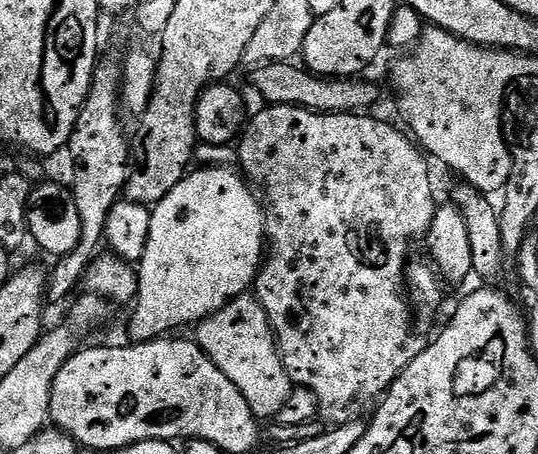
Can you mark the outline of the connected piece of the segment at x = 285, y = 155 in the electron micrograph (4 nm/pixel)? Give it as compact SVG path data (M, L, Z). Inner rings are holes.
M265 105L262 108L254 119L252 116L246 122L245 130L241 132L236 144L240 170L254 188L263 192L267 254L260 271L257 272L255 297L263 305L269 324L273 326L273 337L277 340L277 350L281 352L281 363L290 380L296 386L306 387L311 389L311 393L315 393L320 418L326 424L350 423L352 419L362 418L366 414L365 406L372 399L377 401L384 396L390 385L399 377L399 373L403 373L403 369L407 369L407 365L411 365L411 361L415 361L415 357L419 357L419 353L427 345L426 340L421 340L420 333L413 328L415 319L406 295L407 268L411 263L409 250L420 235L421 238L428 236L431 221L439 206L438 200L433 200L433 179L429 176L430 160L400 126L392 127L381 119L372 119L369 113L326 113L308 111L306 107L276 105Z

